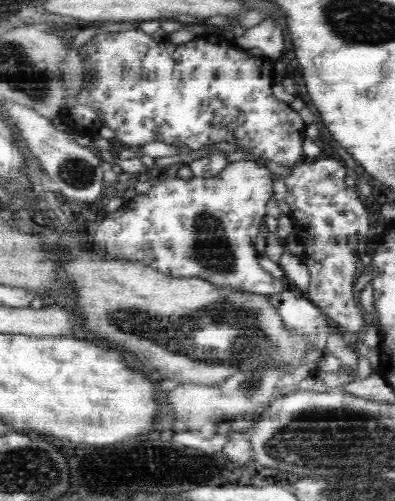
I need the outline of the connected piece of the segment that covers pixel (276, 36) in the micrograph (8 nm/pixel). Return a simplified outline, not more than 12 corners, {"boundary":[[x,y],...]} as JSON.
{"boundary":[[264,16],[245,30],[242,49],[260,48],[279,60],[284,30],[273,17]]}

